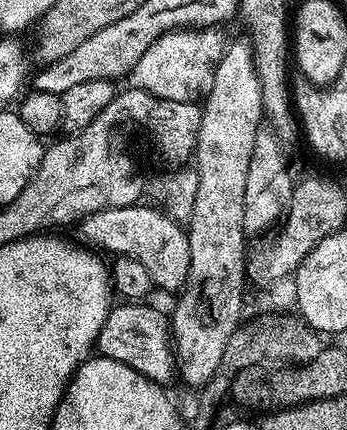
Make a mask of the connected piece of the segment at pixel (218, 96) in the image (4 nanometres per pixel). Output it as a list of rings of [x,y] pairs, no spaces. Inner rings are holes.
[[[234,39],[227,45],[214,74],[213,88],[202,104],[200,129],[194,153],[194,171],[197,174],[197,196],[186,228],[190,242],[190,266],[182,291],[175,297],[176,309],[170,312],[170,339],[174,345],[174,364],[193,390],[210,382],[230,334],[239,328],[244,312],[244,284],[246,285],[246,233],[244,231],[244,203],[246,202],[246,170],[254,152],[256,135],[262,130],[260,119],[266,113],[262,102],[262,85],[256,73],[256,57],[251,39]]]

